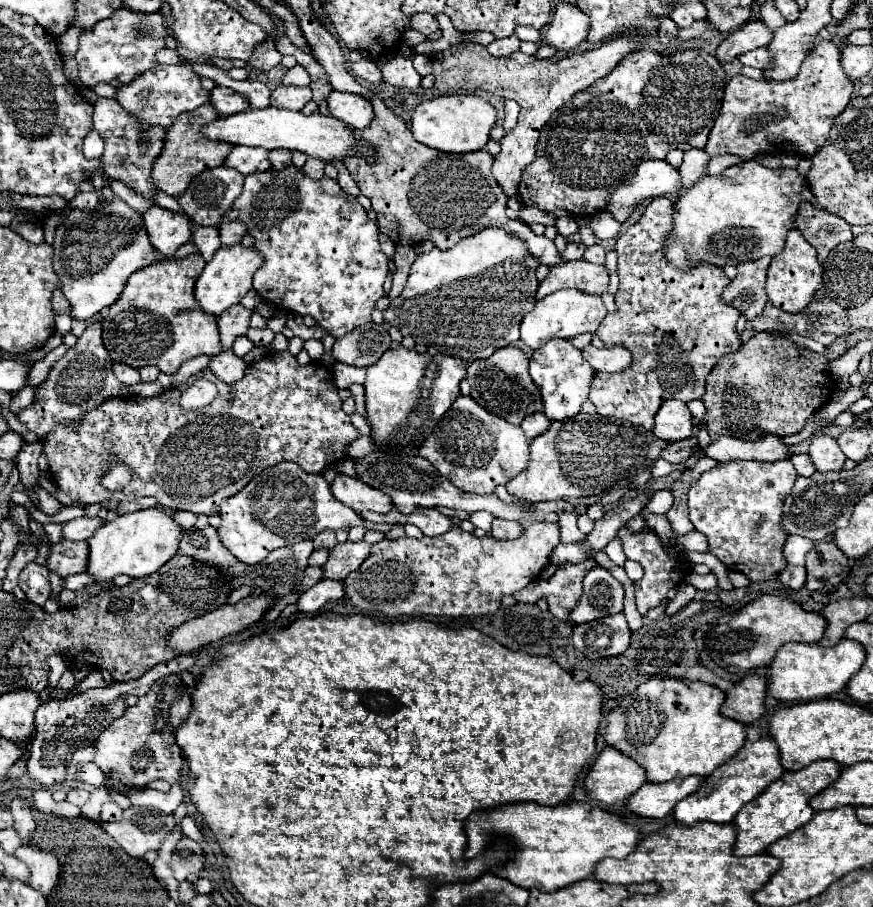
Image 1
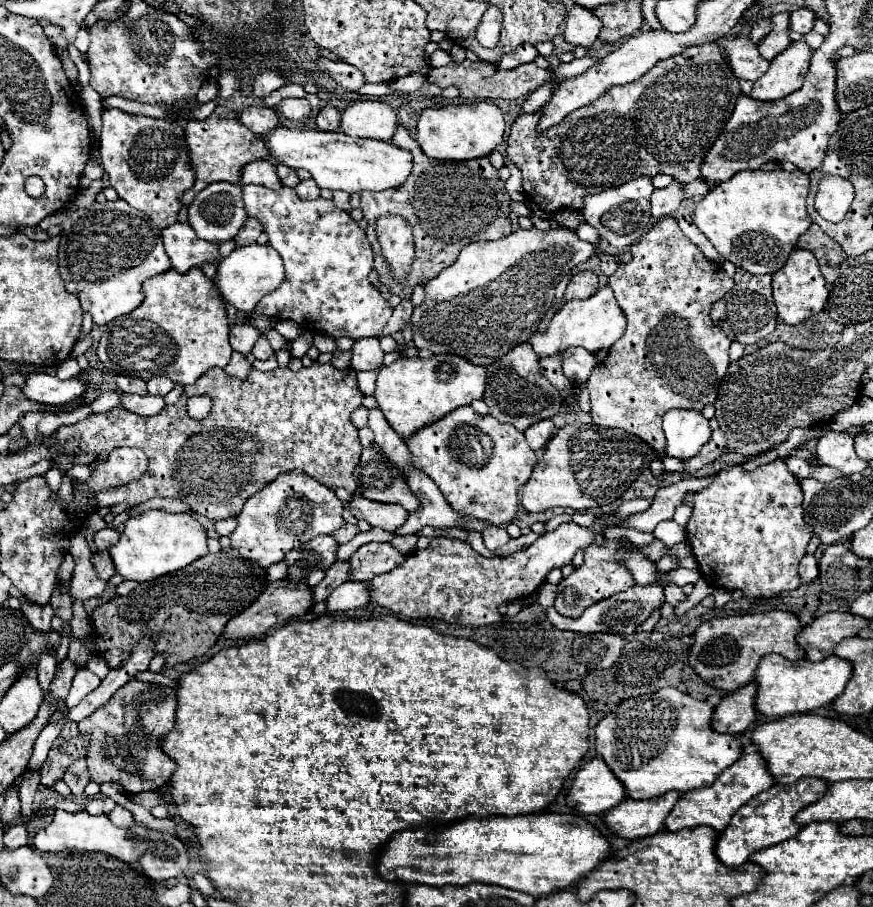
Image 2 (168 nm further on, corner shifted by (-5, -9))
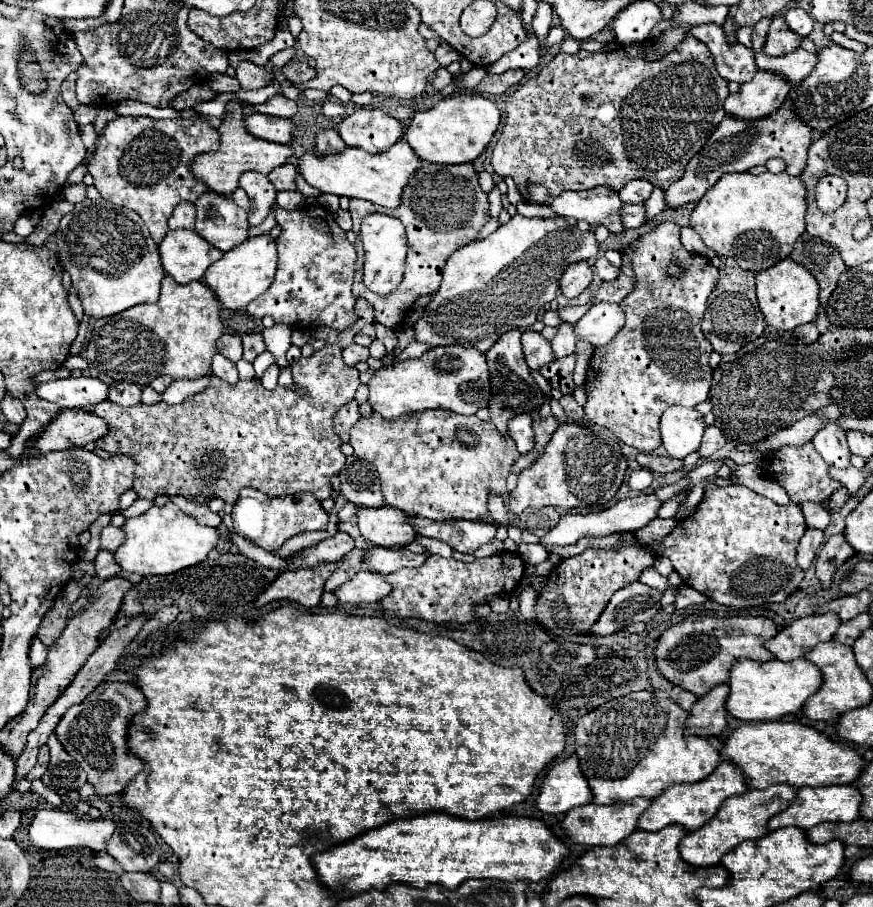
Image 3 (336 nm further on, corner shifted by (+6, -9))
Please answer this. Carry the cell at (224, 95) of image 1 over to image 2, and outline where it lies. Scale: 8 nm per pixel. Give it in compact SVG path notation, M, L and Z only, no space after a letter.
M257 105L257 107L249 107L239 115L241 123L251 129L255 135L267 135L271 129L283 127L281 117L275 113L275 109Z

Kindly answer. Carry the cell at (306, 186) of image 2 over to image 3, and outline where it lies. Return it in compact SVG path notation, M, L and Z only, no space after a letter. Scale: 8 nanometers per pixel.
M280 191L276 203L284 209L300 209L304 207L304 195L300 191Z

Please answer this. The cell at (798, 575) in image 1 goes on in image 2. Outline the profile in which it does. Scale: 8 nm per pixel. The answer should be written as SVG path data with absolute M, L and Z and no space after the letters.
M807 553L801 559L801 563L799 563L799 575L801 575L803 583L811 583L813 579L817 579L819 569L817 569L817 559L815 559L813 553Z

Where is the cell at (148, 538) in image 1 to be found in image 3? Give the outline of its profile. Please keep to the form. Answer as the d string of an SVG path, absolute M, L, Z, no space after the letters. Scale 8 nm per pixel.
M170 501L164 507L150 507L146 513L126 519L122 531L126 539L114 551L114 559L122 571L138 575L168 575L192 567L204 561L210 549L218 543L218 533L214 527L198 525L194 517L184 515Z

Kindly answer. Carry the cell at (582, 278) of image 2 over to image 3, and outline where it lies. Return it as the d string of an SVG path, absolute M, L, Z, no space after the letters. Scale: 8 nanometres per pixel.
M586 261L572 263L572 265L568 265L568 269L564 271L564 275L560 279L562 295L568 299L574 299L590 285L590 281L592 281L592 267Z

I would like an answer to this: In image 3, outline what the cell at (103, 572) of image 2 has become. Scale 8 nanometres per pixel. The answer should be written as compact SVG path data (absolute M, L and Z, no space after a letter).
M104 549L96 555L96 559L94 559L94 569L96 569L96 575L98 575L100 579L110 579L110 577L114 577L114 575L120 571L120 567L118 567L116 561L114 561L112 551L104 551Z

